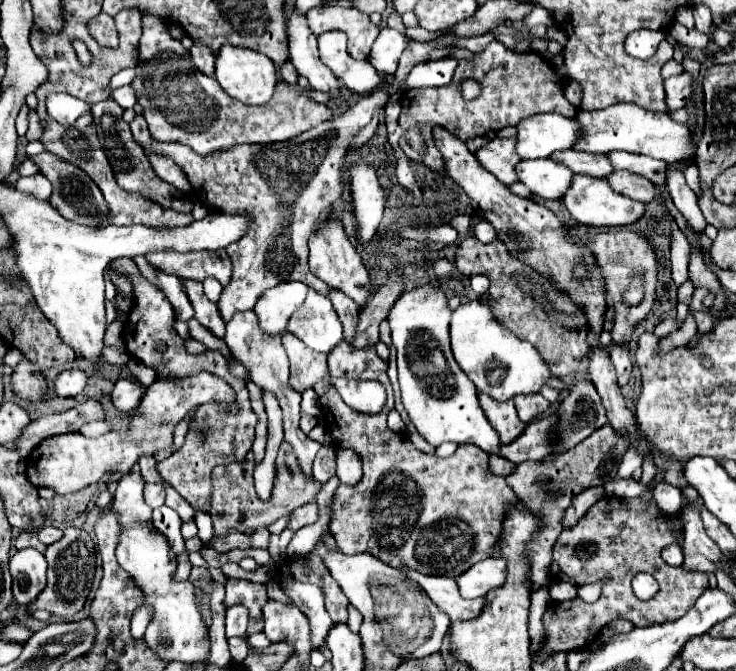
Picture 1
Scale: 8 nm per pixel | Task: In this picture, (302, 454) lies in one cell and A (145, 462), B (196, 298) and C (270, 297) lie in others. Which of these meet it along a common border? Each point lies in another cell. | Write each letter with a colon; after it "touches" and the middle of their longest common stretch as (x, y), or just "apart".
A: apart
B: touches (225, 330)
C: touches (261, 328)

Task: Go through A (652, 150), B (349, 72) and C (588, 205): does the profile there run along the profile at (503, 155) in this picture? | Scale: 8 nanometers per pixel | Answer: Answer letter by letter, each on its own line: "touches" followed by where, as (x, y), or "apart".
A: apart
B: apart
C: apart

